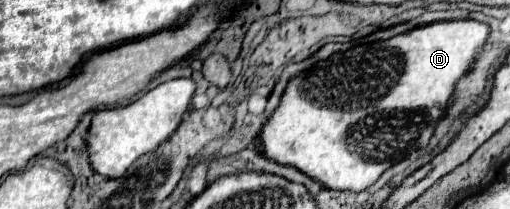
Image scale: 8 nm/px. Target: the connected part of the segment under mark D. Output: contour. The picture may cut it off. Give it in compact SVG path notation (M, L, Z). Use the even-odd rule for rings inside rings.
M473 19L437 21L387 41L335 53L289 81L279 107L267 119L257 143L269 159L297 167L325 187L359 193L371 187L383 171L429 143L453 101L457 81L471 71L487 39L487 23Z

